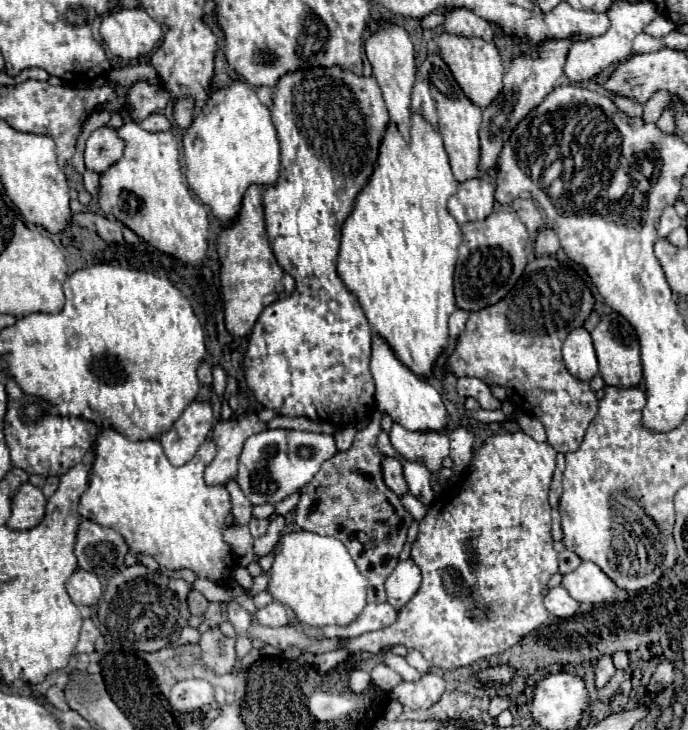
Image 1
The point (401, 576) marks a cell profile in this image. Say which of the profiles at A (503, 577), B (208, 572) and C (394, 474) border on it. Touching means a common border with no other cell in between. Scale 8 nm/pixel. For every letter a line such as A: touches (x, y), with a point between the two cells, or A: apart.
A: touches (419, 584)
B: apart
C: apart

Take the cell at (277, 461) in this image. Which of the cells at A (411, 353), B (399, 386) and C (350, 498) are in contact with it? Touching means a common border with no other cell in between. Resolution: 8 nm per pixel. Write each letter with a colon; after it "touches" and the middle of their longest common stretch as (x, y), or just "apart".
A: apart
B: apart
C: touches (319, 469)

